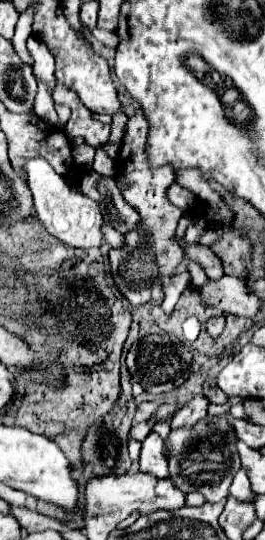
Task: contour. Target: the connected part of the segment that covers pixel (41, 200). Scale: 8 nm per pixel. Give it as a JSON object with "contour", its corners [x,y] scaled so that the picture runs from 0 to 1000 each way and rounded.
{"contour":[[[117,294],[94,302],[102,324],[109,324],[109,350],[125,357],[125,380],[147,409],[170,417],[170,424],[215,439],[223,446],[253,450],[260,457],[336,461],[336,457],[381,457],[389,450],[389,398],[374,391],[374,380],[321,365],[313,357],[260,346],[260,339],[215,324],[192,306],[162,294]]]}

